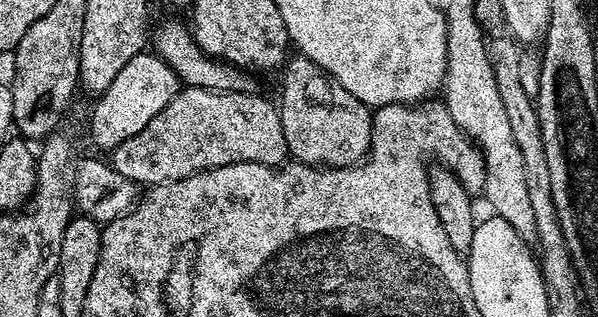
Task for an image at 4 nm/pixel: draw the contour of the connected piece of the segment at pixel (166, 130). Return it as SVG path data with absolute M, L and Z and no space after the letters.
M181 88L176 97L138 131L138 135L111 150L112 169L135 181L137 186L151 187L230 163L249 161L273 167L285 164L289 152L286 135L282 133L280 110L259 95L256 91L232 93Z

